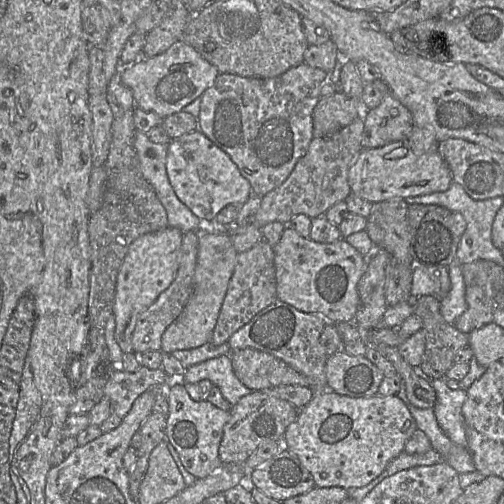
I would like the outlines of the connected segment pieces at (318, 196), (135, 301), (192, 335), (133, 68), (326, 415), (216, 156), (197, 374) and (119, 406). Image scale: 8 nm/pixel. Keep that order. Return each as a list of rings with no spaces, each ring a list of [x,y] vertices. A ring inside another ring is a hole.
[[[357,117],[352,123],[331,135],[314,137],[288,178],[261,197],[261,204],[253,223],[259,228],[270,222],[281,222],[286,225],[299,214],[313,219],[324,216],[324,213],[337,202],[345,201],[351,194],[348,183],[349,169],[363,149],[363,131],[364,121]]]
[[[168,226],[140,236],[129,247],[118,273],[113,305],[115,339],[124,355],[134,353],[132,334],[138,317],[153,304],[176,277],[183,234],[179,229]]]
[[[199,233],[193,291],[181,314],[165,330],[161,352],[190,350],[210,342],[236,265],[237,255],[226,234]]]
[[[183,40],[177,41],[162,54],[141,57],[121,67],[122,81],[132,90],[135,108],[154,112],[162,118],[183,111],[186,105],[201,97],[213,85],[219,73],[213,64]]]
[[[326,390],[315,394],[312,400],[299,410],[297,419],[285,431],[283,445],[297,456],[312,475],[315,486],[319,488],[341,487],[349,490],[365,487],[380,476],[393,459],[404,452],[406,442],[417,430],[415,419],[397,395],[352,398]]]
[[[200,130],[171,139],[168,144],[167,175],[179,200],[201,221],[213,220],[218,212],[231,204],[244,204],[251,196],[251,185],[231,158]]]
[[[221,355],[186,368],[182,382],[194,401],[201,401],[197,383],[202,380],[209,380],[217,386],[232,406],[253,392],[235,375],[230,355]]]
[[[140,366],[131,373],[117,367],[105,386],[104,396],[110,401],[112,413],[123,418],[140,395],[151,388],[165,388],[169,380],[162,368]]]

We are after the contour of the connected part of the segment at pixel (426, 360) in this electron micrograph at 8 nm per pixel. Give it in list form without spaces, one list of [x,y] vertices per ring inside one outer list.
[[[425,295],[412,299],[413,315],[418,316],[422,320],[422,330],[425,333],[426,344],[423,354],[422,362],[420,364],[421,370],[429,377],[433,379],[448,379],[445,377],[447,371],[454,365],[453,357],[459,350],[468,347],[468,334],[462,333],[456,329],[453,325],[447,323],[440,312],[441,299],[434,295]]]

